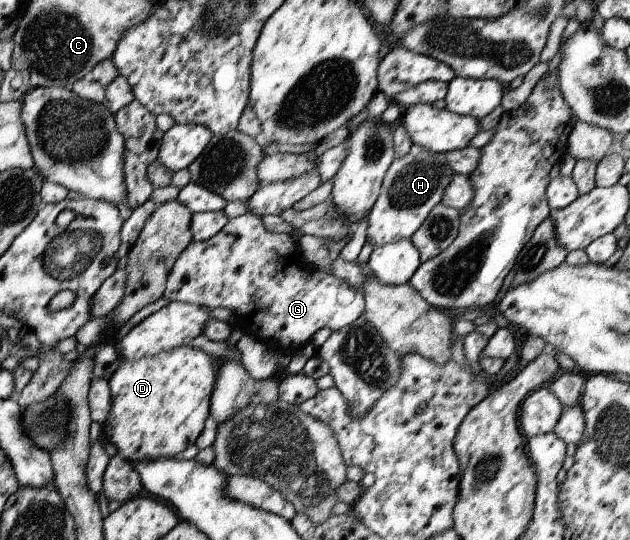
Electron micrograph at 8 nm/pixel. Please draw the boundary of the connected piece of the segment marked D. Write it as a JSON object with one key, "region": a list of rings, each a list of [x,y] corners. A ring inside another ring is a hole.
{"region":[[[186,345],[140,361],[124,361],[108,377],[111,412],[103,436],[129,463],[174,458],[196,444],[211,416],[212,394],[220,378],[221,358]]]}

